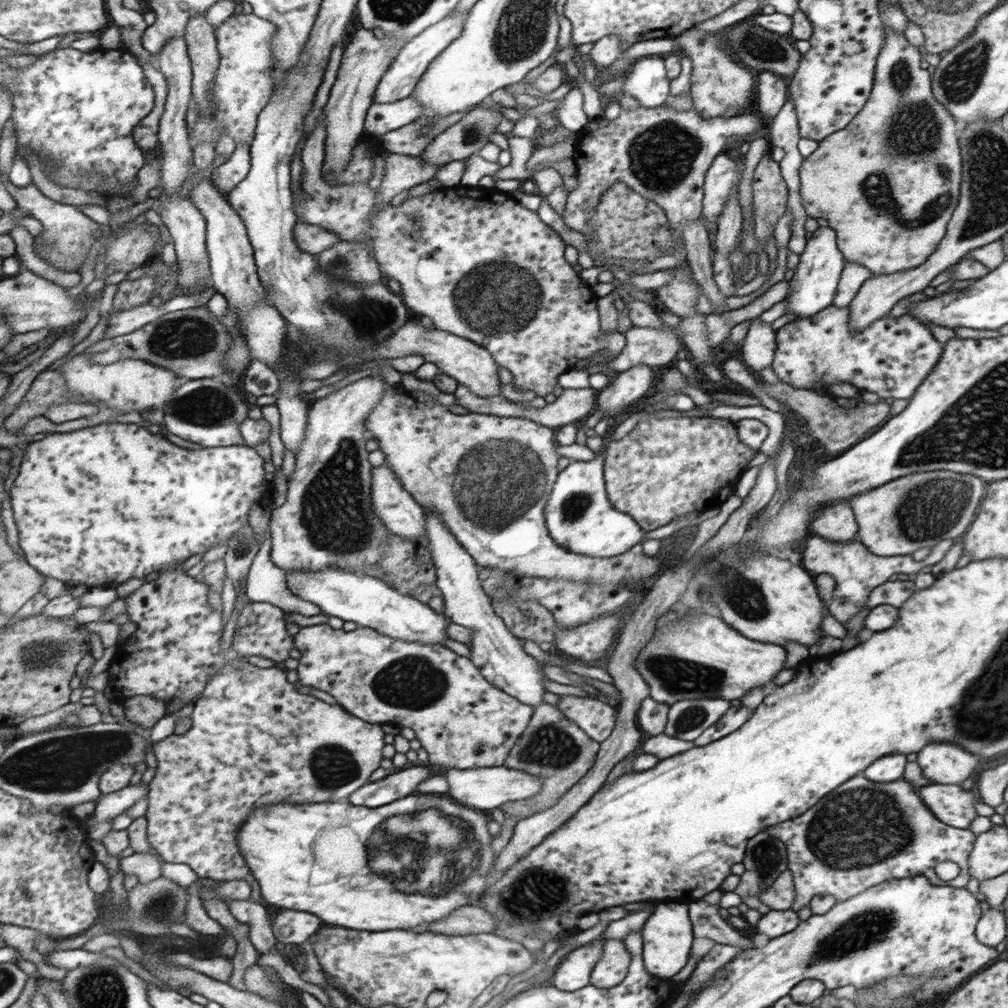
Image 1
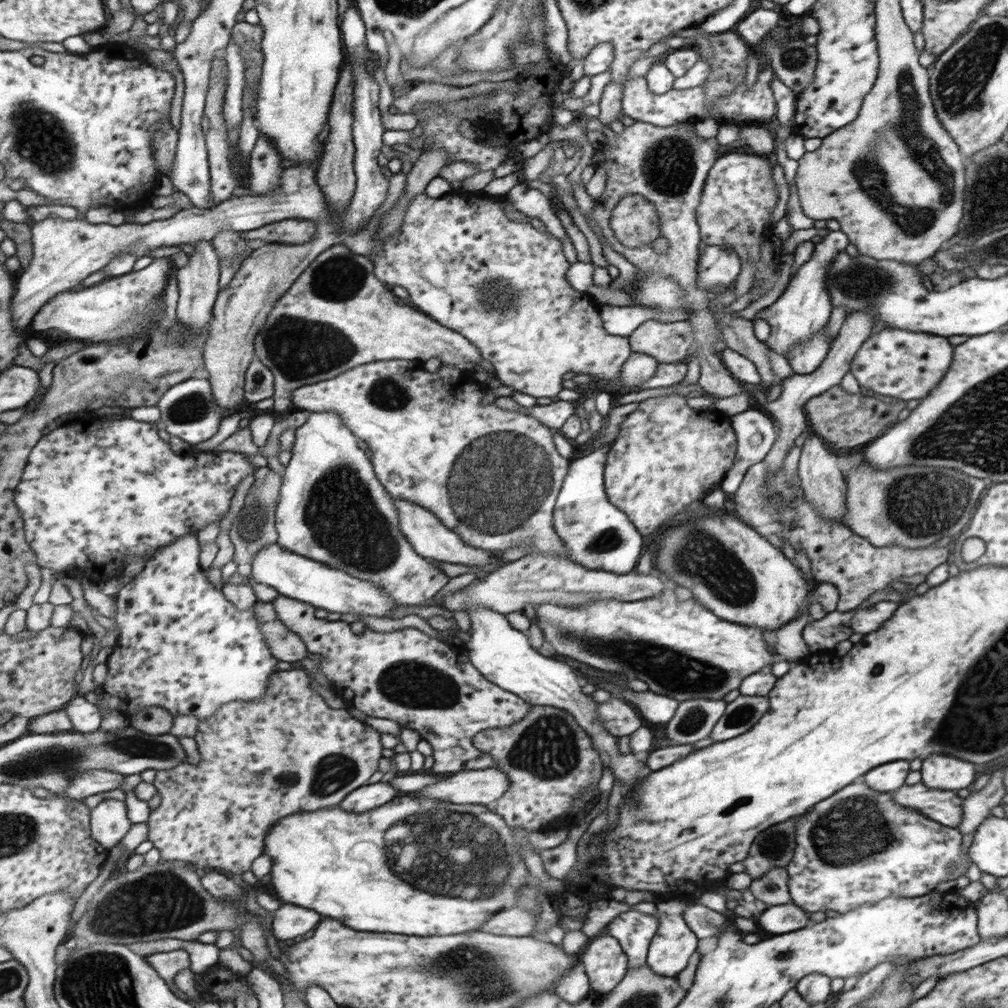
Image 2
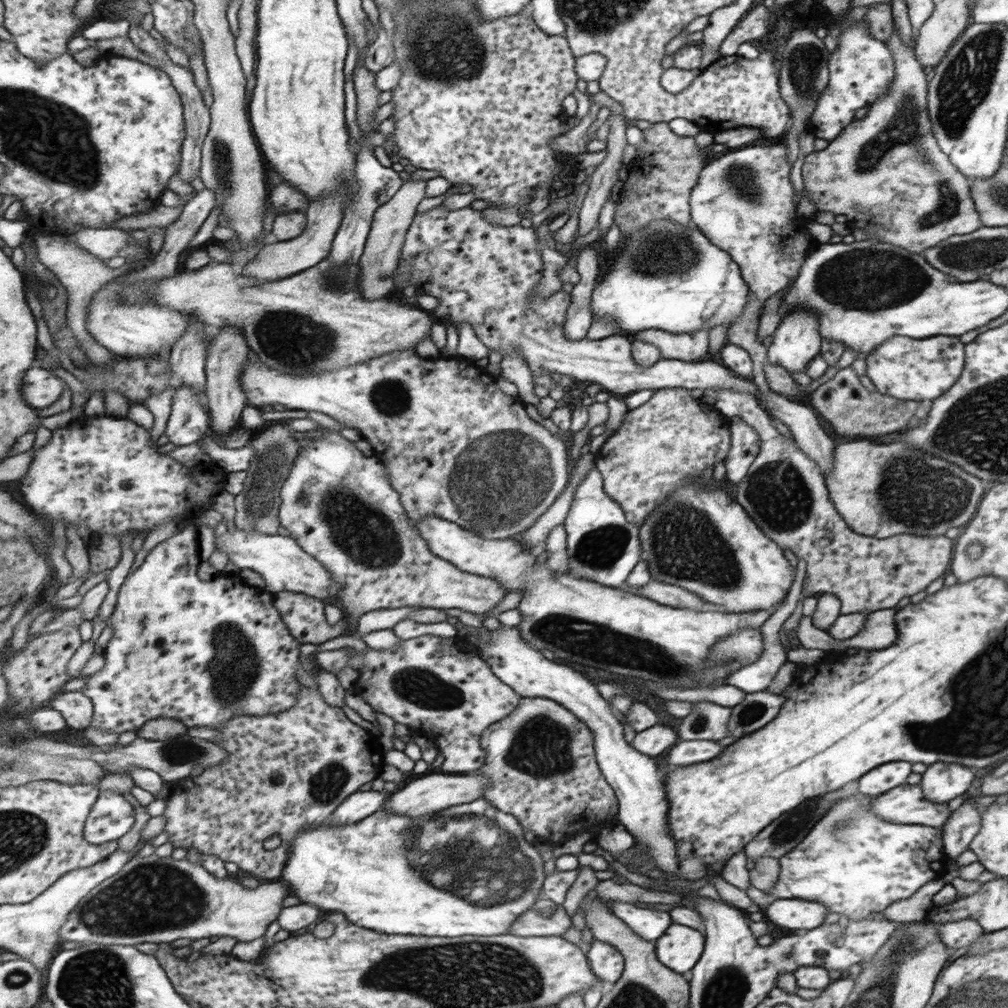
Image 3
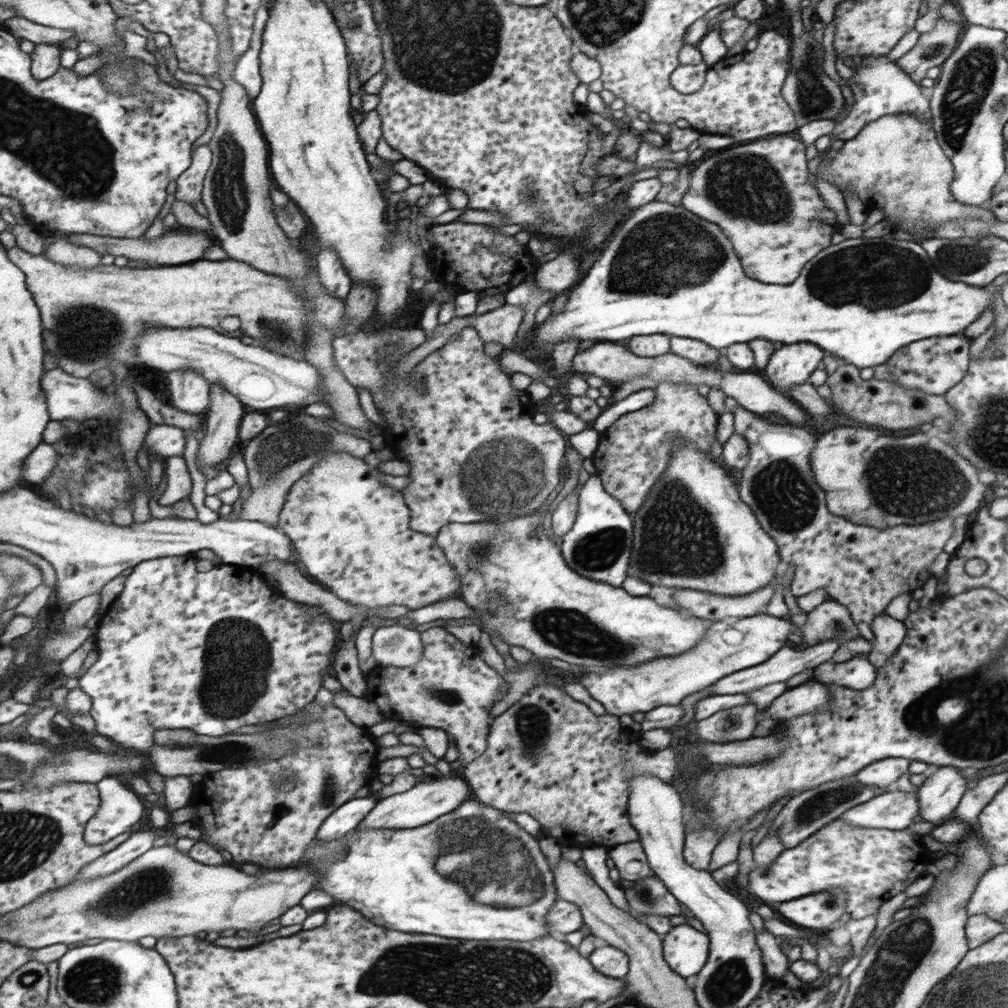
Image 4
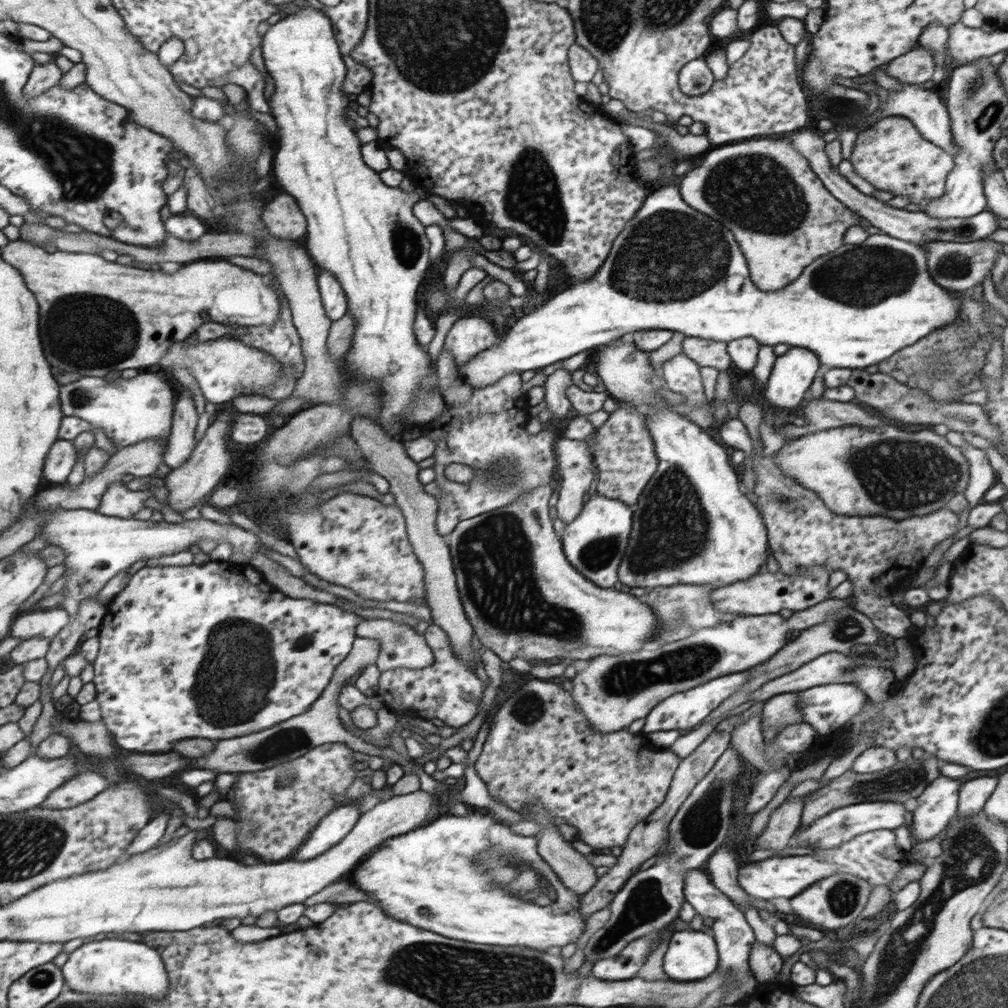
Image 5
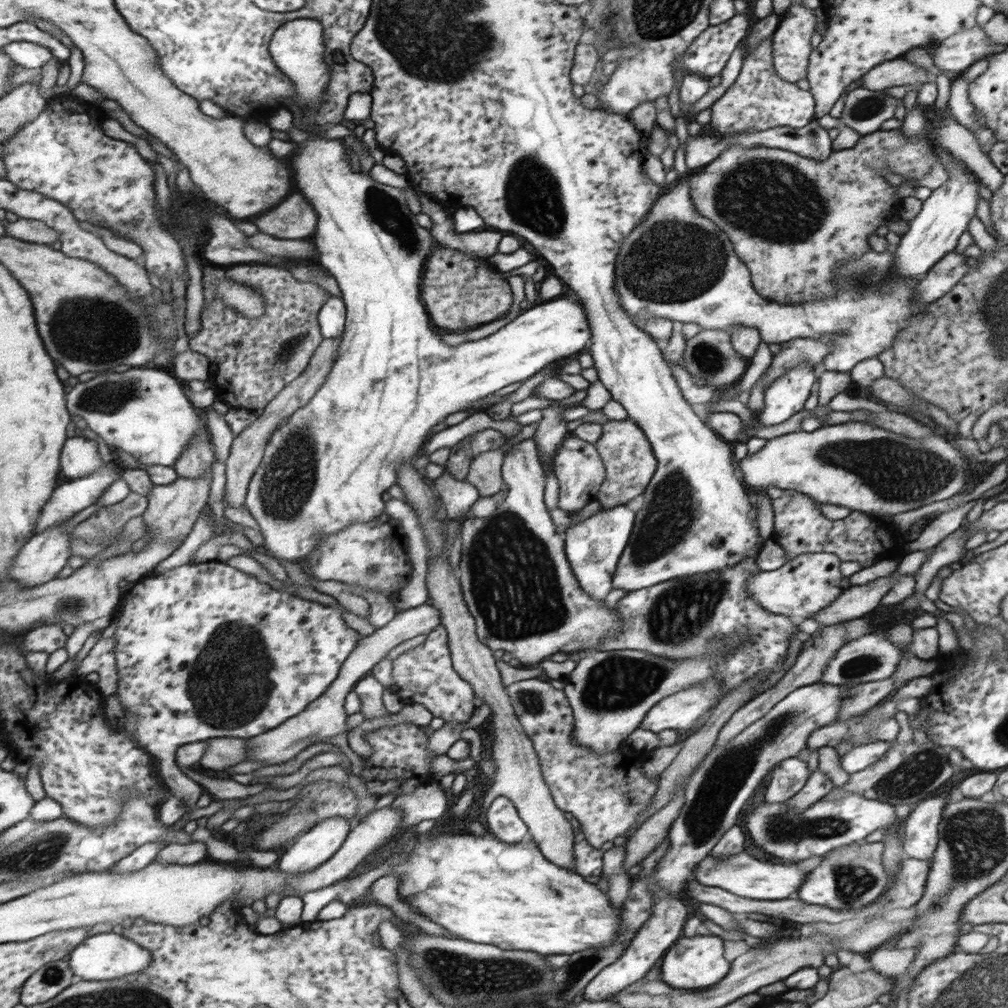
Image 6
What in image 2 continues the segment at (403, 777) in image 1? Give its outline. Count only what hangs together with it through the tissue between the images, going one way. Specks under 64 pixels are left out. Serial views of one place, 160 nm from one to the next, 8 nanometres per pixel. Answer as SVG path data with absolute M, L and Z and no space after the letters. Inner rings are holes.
M378 782L369 784L369 786L361 786L361 790L349 794L345 802L339 806L343 806L343 810L361 814L391 802L395 796L397 796L397 788L393 784Z

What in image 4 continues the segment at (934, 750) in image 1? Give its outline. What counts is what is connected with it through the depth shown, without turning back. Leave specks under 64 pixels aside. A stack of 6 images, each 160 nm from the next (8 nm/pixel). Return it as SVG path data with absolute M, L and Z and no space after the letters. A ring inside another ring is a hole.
M951 766L940 767L925 777L916 791L923 822L932 823L936 827L936 824L939 826L949 820L959 798L964 796L965 781Z

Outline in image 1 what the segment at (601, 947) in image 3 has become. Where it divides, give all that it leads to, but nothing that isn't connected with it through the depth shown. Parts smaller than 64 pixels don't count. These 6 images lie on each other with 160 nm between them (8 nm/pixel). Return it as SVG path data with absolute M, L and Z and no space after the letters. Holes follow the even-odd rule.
M604 940L601 956L591 969L588 984L604 989L617 986L627 976L630 965L631 955L623 941Z

